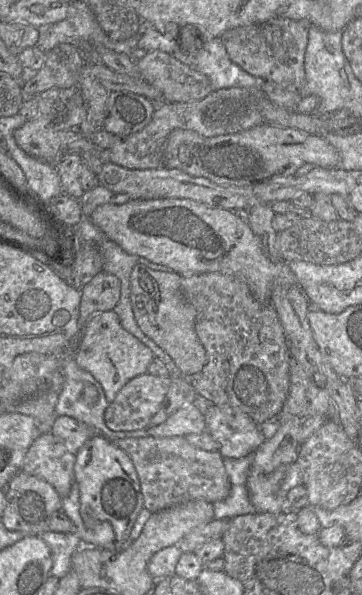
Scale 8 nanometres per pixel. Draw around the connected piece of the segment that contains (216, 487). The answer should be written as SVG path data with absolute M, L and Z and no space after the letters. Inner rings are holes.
M145 436L114 441L131 459L137 472L144 509L154 513L193 500L214 503L225 499L231 489L224 458L219 451L205 451L191 445L186 436Z

